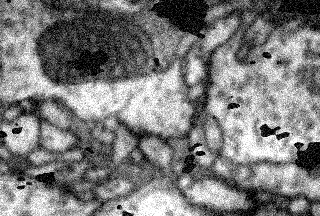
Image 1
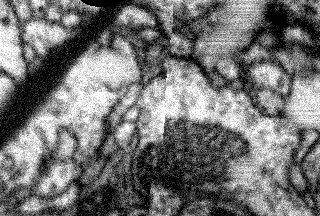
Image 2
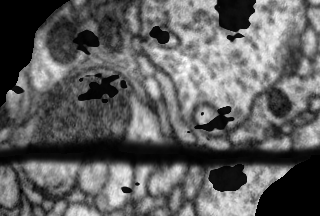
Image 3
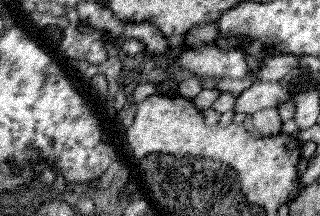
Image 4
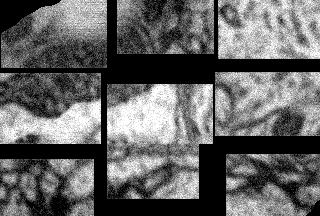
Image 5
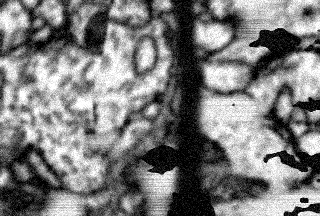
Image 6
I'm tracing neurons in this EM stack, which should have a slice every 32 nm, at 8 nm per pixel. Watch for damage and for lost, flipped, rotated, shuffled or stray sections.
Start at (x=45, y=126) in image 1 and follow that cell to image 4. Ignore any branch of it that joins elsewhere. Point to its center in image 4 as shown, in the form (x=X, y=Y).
(x=260, y=96)

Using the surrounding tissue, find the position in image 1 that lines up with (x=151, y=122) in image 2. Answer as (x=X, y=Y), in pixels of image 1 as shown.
(x=174, y=91)

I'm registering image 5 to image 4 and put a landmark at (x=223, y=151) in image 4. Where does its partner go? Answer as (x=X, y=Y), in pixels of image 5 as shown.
(x=91, y=108)

